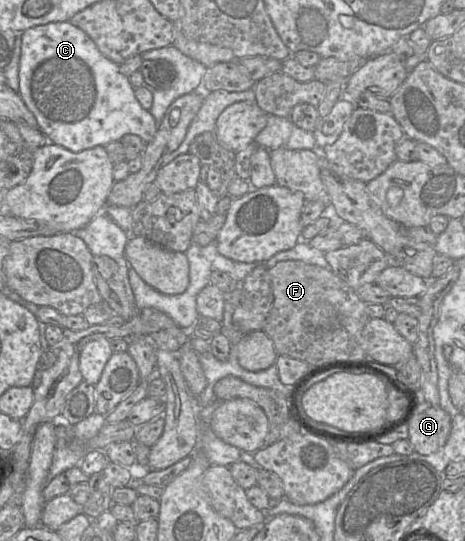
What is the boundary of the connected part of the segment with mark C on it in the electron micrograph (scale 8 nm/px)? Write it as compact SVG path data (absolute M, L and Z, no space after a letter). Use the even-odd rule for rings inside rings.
M69 21L51 22L29 28L21 33L21 56L19 64L19 95L27 108L34 114L38 128L48 137L49 143L55 143L73 152L80 152L96 146L105 146L113 141L120 141L126 134L138 135L146 144L157 132L158 124L149 110L144 109L134 94L129 77L123 75L119 65L106 58L97 48L94 41L79 27Z

